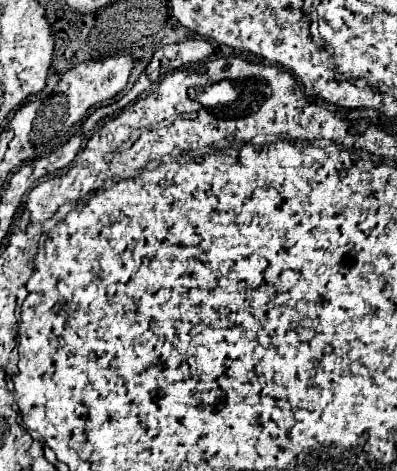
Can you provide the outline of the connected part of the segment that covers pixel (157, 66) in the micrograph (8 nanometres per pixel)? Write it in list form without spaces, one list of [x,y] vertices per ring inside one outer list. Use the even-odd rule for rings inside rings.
[[[186,39],[172,45],[164,45],[156,49],[148,67],[142,71],[142,75],[128,93],[143,93],[158,81],[158,77],[164,77],[166,73],[180,69],[182,65],[204,61],[212,53],[214,47],[206,39]]]

